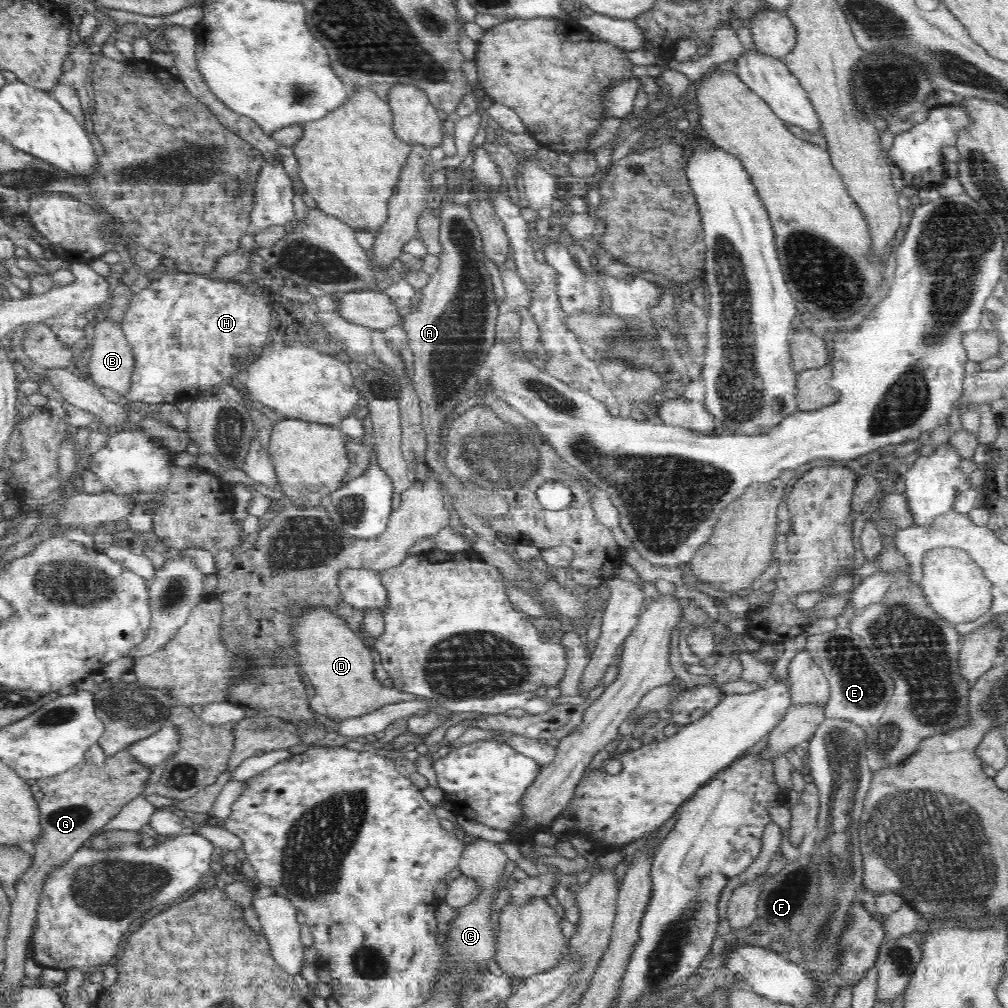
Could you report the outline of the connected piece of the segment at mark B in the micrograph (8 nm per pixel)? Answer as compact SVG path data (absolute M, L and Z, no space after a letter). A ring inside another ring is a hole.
M98 317L94 324L94 338L92 338L92 354L90 354L89 374L92 383L108 395L124 397L130 390L130 380L135 364L135 354L132 346L123 332L119 321Z

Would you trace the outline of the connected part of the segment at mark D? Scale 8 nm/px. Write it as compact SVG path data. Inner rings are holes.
M314 608L304 612L300 619L299 626L295 629L295 635L298 637L296 647L300 655L301 668L315 689L315 695L310 699L310 706L316 714L332 718L333 722L342 722L344 719L367 715L386 705L416 700L415 694L400 692L392 687L383 687L382 682L374 677L374 660L370 655L370 649L346 624L345 619L337 615L336 610Z

